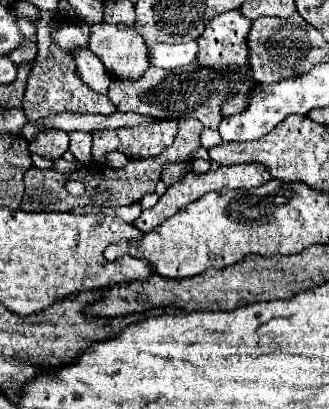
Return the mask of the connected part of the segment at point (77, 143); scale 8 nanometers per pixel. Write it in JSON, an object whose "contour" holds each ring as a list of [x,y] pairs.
{"contour":[[[73,131],[69,133],[69,151],[75,155],[75,163],[79,165],[89,165],[91,163],[91,133],[85,131]]]}

